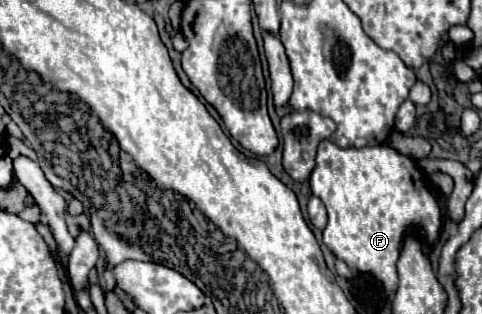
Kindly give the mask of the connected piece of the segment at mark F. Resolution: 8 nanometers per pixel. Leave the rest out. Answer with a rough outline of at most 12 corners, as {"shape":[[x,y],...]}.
{"shape":[[318,145],[326,247],[396,291],[406,231],[442,213],[410,157]]}

